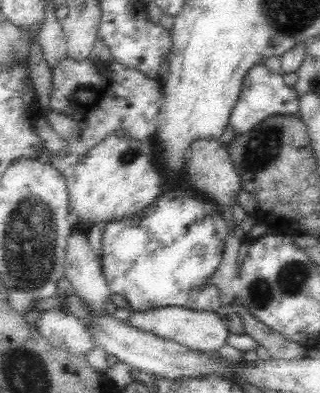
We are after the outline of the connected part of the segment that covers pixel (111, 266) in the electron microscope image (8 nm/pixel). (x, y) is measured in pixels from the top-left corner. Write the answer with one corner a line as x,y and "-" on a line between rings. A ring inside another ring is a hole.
181,185
178,189
164,189
162,195
154,201
153,204
149,205
141,215
137,214
137,217
126,218
122,221
110,222
106,224
102,231
102,263
103,263
103,274
107,280
107,284
111,287
111,292
117,295
123,296
127,302
129,302
129,309
132,312
136,311
147,311
156,307
171,307
181,306
193,310
205,310
205,311
216,311
221,306
221,297
219,289
215,285
206,283
219,264
221,263
225,239
229,233
226,222
223,220
223,215
219,206
199,196
189,188
189,186

